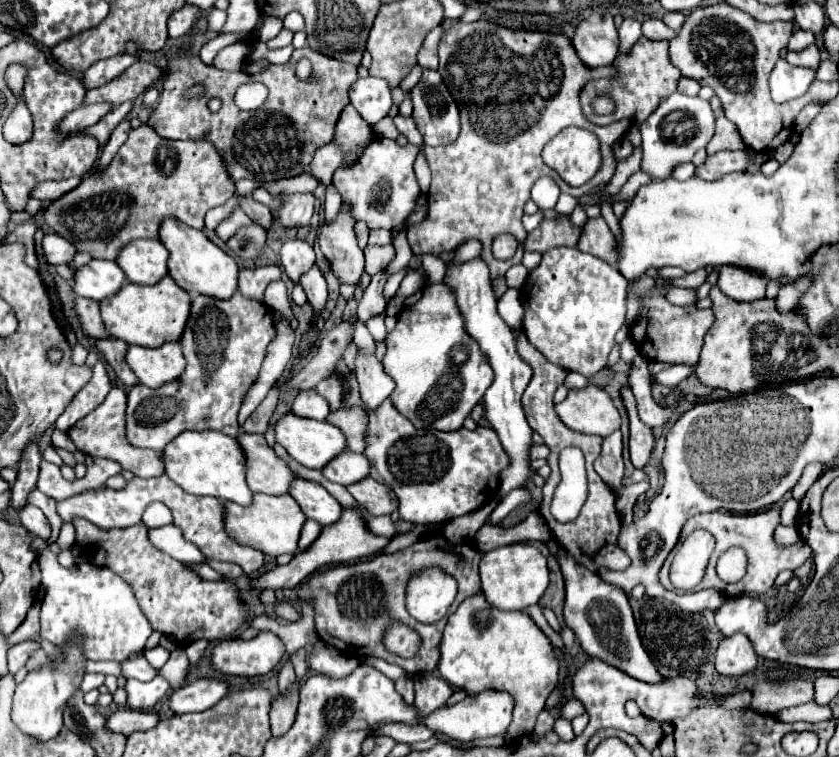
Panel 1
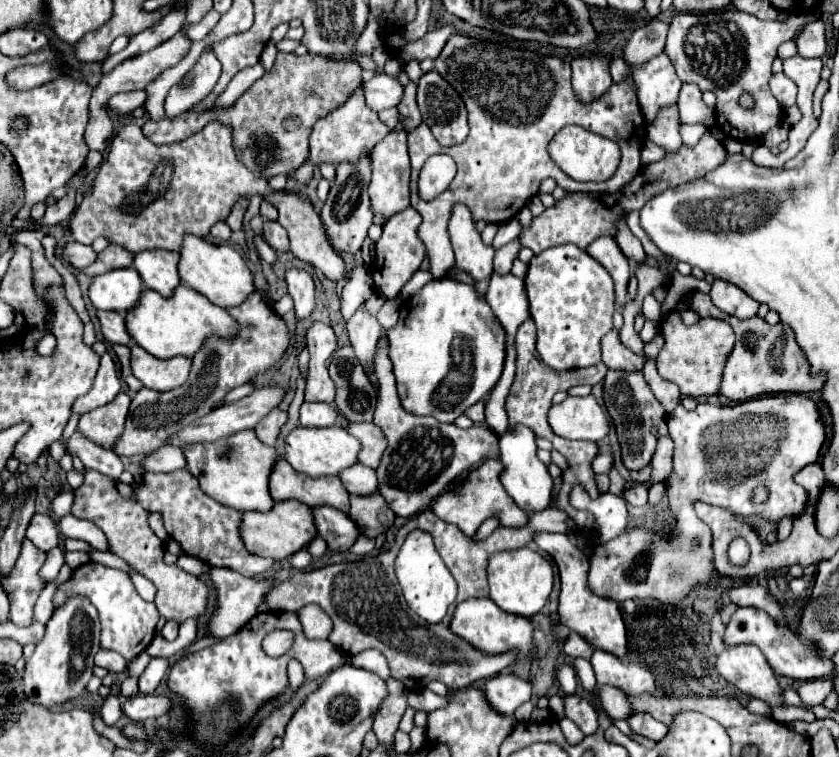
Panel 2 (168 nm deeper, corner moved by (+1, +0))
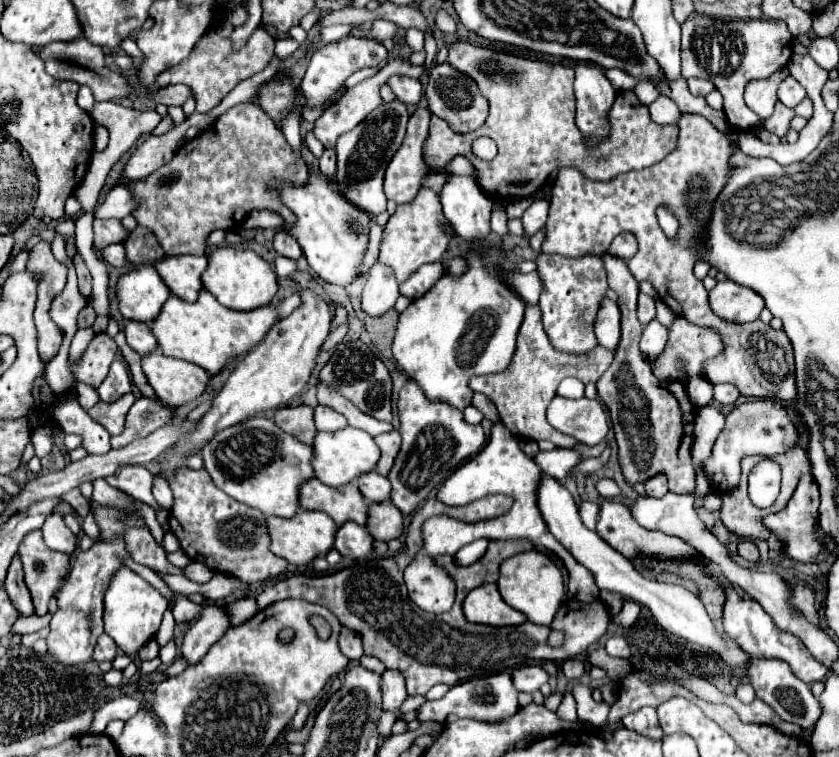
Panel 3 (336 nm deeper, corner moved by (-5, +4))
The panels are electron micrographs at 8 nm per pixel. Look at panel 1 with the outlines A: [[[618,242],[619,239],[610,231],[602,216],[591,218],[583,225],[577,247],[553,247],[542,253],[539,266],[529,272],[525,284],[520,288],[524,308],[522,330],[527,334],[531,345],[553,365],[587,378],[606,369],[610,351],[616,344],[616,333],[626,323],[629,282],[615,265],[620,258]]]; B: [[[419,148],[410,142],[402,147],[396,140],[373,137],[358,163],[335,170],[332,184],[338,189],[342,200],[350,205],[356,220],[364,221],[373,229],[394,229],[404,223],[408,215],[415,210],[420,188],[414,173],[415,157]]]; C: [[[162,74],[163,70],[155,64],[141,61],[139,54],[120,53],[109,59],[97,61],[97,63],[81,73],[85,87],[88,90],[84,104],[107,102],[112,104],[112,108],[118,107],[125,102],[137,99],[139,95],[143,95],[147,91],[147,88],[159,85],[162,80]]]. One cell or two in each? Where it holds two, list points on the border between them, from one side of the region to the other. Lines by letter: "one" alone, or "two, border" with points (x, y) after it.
A: two, border (575, 247), (595, 256), (614, 265)
B: one
C: two, border (140, 61), (127, 67), (107, 82), (88, 90)

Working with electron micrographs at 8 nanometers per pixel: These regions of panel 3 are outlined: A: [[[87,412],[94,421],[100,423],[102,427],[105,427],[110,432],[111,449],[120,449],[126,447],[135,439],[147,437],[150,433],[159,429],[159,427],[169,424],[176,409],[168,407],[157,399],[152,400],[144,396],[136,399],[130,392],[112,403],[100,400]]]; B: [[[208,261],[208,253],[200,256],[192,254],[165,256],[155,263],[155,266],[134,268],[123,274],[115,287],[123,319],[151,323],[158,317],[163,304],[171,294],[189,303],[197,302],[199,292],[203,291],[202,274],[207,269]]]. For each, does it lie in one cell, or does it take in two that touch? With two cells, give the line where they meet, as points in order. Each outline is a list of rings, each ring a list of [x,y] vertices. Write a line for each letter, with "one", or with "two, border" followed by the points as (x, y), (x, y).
A: two, border (136, 399), (125, 414), (123, 428), (118, 434), (111, 436)
B: two, border (155, 266), (154, 268), (159, 277), (171, 293)

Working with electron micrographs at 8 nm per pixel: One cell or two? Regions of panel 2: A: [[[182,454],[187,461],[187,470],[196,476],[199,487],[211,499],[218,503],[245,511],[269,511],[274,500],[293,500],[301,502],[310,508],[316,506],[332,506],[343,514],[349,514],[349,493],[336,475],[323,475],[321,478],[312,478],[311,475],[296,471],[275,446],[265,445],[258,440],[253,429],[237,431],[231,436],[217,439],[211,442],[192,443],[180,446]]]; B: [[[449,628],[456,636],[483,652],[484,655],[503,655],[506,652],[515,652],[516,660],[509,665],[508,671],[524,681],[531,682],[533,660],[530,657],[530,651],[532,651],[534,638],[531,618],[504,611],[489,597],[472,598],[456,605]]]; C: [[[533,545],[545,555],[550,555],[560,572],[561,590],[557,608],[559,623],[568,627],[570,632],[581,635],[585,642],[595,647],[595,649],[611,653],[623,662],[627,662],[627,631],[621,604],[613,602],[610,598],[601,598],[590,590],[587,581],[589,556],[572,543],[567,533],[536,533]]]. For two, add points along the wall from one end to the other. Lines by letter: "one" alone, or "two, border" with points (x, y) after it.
A: two, border (281, 452), (275, 459), (268, 478), (268, 491), (273, 500)
B: one
C: one

